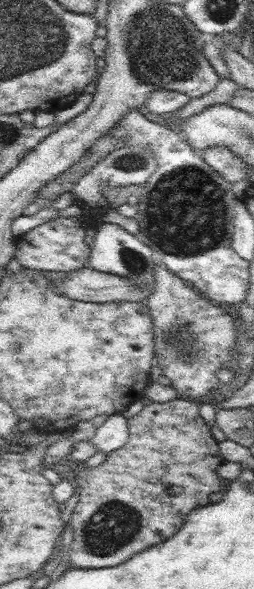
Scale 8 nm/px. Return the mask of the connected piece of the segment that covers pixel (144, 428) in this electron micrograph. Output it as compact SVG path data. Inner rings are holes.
M177 398L169 402L152 402L149 405L145 405L139 411L139 414L127 418L130 434L127 443L123 447L107 453L107 458L103 461L103 464L93 468L88 466L76 474L79 501L70 519L70 527L73 530L73 541L69 551L69 562L73 566L82 569L96 569L117 566L122 562L127 562L133 554L143 552L143 550L147 550L147 548L151 548L151 546L155 546L155 544L159 544L159 542L163 542L163 540L167 540L167 538L173 536L181 528L181 525L185 522L185 518L187 518L191 510L203 508L203 506L208 506L211 503L209 494L223 492L225 490L226 481L217 473L217 468L225 460L221 454L217 440L211 434L211 427L207 426L199 414L199 405L199 403L193 401L193 398Z

